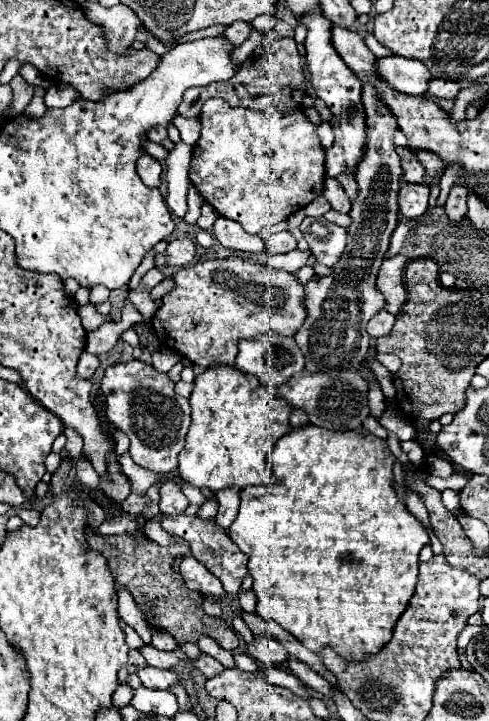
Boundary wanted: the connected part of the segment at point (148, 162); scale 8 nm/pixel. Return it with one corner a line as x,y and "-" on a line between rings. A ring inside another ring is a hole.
144,154
142,160
138,160
138,176
142,178
144,184
148,184
150,188
158,188
160,186
160,174
162,174
162,166
158,160
154,160
152,156

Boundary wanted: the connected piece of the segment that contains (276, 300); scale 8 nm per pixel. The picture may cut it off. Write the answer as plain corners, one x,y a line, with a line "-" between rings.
240,258
226,260
204,260
178,270
174,276
174,290
162,298
160,310
152,318
152,326
158,338
178,352
182,352
192,364
200,368
212,368
220,364
234,364
238,352
238,340
256,340
268,332
278,332
280,336
294,336
306,320
306,298
304,284
286,270
276,270
270,266
252,264

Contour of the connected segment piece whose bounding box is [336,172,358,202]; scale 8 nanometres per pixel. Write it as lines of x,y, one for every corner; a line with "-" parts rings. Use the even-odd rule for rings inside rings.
344,172
344,174
340,174
340,176
336,176
338,178
338,182
342,184
342,188
344,188
344,192
346,192
346,196
350,198
350,202
354,202
354,200
358,200
358,184
356,184
356,180
354,180
354,176
350,174
350,172

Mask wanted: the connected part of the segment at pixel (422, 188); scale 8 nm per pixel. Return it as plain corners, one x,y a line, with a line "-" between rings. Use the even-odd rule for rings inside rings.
404,182
400,186
400,210
406,218
416,220
428,210
428,200
430,200
430,190
426,184
408,184

